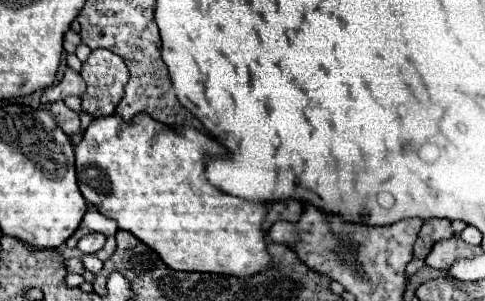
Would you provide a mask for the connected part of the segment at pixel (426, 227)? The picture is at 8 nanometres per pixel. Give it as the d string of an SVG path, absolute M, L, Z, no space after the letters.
M426 219L418 233L418 241L414 245L414 257L426 257L436 241L448 239L452 235L454 231L448 219Z

